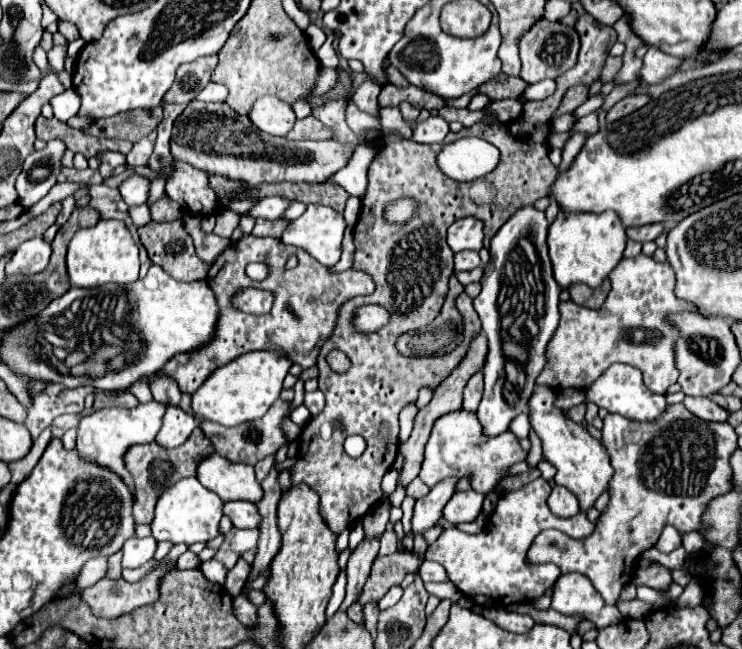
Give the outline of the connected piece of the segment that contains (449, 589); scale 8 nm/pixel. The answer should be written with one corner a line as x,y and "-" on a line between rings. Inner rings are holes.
426,583
424,585
430,595
436,595
438,599
460,599
462,593
452,583

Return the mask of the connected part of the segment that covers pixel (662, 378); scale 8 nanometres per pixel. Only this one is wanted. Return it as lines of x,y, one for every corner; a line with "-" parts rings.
640,253
616,265
610,273
610,285
612,289
598,311
580,309
574,301
560,305
560,325
548,343
548,363
536,379
538,385
548,385
556,391
566,387
584,389
618,361
640,369
652,393
666,393
678,381
680,371
676,369
674,353
676,329
668,325
668,317
682,311
696,313
696,309
674,295
674,269
668,261
658,263

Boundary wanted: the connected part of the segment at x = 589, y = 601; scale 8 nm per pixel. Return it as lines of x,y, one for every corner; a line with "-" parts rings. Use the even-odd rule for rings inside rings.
568,573
558,577
558,581
554,583
552,609
562,615
580,615
582,619
592,621
596,629
622,621
616,605
606,605
588,577
584,577
582,573

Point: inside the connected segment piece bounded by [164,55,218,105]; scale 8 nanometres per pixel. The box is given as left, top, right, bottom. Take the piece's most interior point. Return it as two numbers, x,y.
191,78

